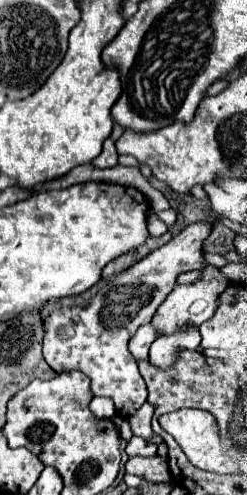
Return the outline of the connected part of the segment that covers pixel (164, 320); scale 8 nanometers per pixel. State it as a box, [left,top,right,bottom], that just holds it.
[152,265,230,337]

